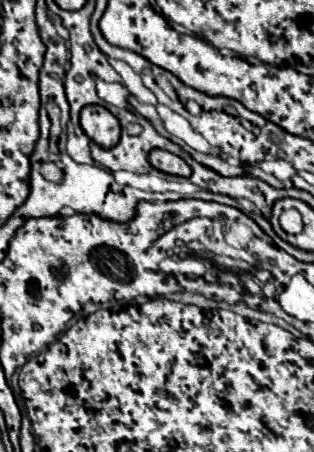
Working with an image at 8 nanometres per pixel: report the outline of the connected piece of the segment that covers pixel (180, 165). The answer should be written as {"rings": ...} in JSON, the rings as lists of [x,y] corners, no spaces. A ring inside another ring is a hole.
{"rings":[[[152,150],[150,152],[150,164],[160,170],[160,172],[166,172],[166,174],[174,174],[174,176],[184,176],[188,178],[192,174],[190,166],[176,154],[168,152],[168,150]]]}

